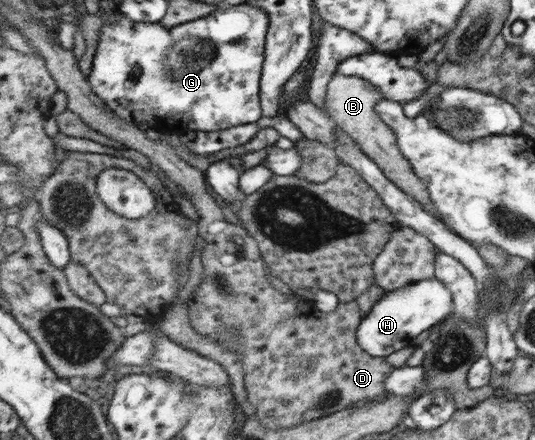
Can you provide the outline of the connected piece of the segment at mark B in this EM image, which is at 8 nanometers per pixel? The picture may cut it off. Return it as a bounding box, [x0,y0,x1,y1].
[325,73,435,216]

